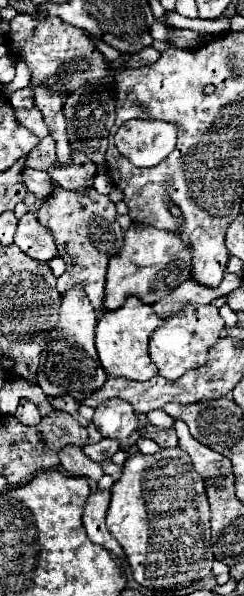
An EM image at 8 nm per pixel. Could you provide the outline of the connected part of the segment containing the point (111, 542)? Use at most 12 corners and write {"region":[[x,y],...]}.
{"region":[[93,491],[83,525],[93,543],[125,559],[123,547],[105,527],[111,491]]}

